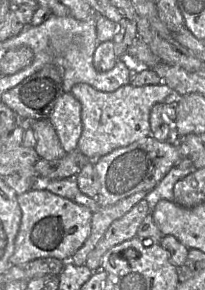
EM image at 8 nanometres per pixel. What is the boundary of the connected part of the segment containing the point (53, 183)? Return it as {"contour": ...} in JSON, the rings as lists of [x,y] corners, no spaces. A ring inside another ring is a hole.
{"contour":[[[37,176],[35,180],[33,180],[31,189],[48,190],[56,195],[86,206],[92,212],[96,212],[100,208],[95,198],[89,197],[79,190],[74,177],[65,179],[49,179]]]}

